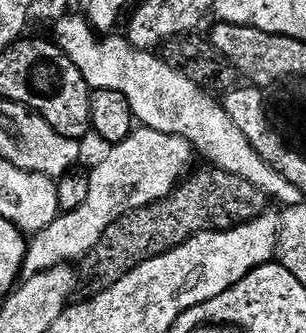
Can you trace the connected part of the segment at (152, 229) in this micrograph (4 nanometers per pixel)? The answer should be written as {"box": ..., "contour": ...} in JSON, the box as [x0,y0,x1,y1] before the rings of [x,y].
{"box":[80,174,268,298],"contour":[[[218,174],[214,184],[187,184],[183,183],[177,187],[169,197],[158,203],[150,204],[139,211],[129,213],[120,218],[117,224],[110,228],[103,236],[98,245],[86,253],[80,261],[82,276],[80,272],[80,292],[82,288],[83,297],[93,298],[107,292],[120,278],[124,278],[136,266],[153,260],[155,256],[162,256],[173,248],[178,248],[186,240],[192,240],[195,236],[201,236],[204,232],[228,232],[237,228],[239,224],[249,224],[250,221],[259,219],[268,205],[267,197],[257,192],[251,184],[240,178],[229,174]]]}

